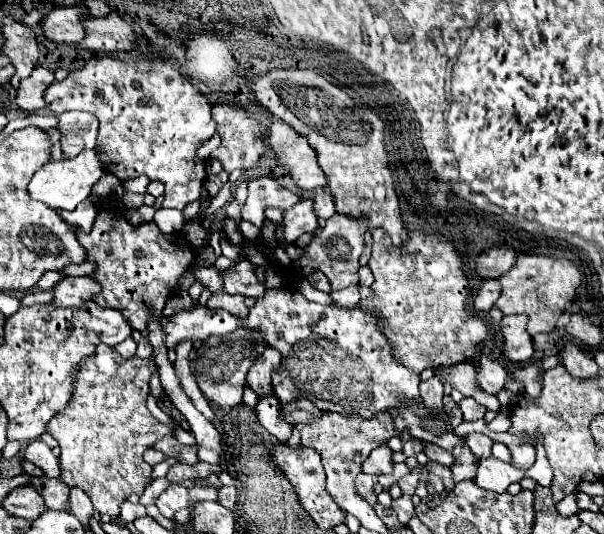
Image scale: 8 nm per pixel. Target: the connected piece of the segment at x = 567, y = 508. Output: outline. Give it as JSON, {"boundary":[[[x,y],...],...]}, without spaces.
{"boundary":[[[577,489],[571,493],[571,495],[565,495],[559,503],[557,503],[557,513],[561,517],[567,517],[567,515],[575,515],[579,511],[579,505],[577,505]]]}

